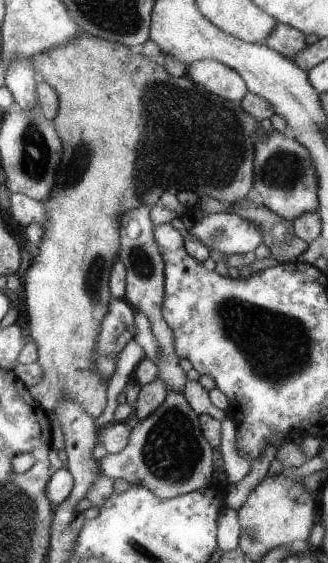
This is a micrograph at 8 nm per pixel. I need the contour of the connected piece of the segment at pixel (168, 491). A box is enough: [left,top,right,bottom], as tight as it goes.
[100,391,216,499]

